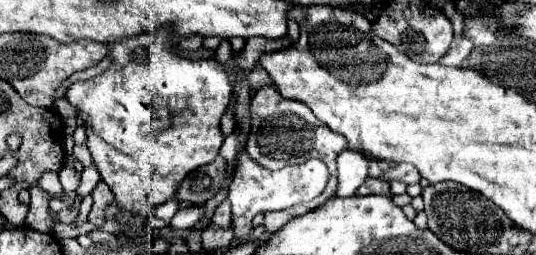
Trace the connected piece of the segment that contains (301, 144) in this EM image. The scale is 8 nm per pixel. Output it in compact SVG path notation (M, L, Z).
M271 84L259 86L259 90L255 90L251 98L251 122L255 122L255 126L251 126L251 134L247 140L247 154L251 160L259 162L261 166L269 170L277 170L287 164L297 164L309 158L319 158L327 164L331 176L329 176L329 184L325 192L317 198L317 206L327 202L333 196L335 186L337 186L335 158L341 150L347 148L347 142L341 134L327 130L327 126L323 126L323 122L319 122L311 114L311 110L303 106L301 102L283 100L281 94Z

